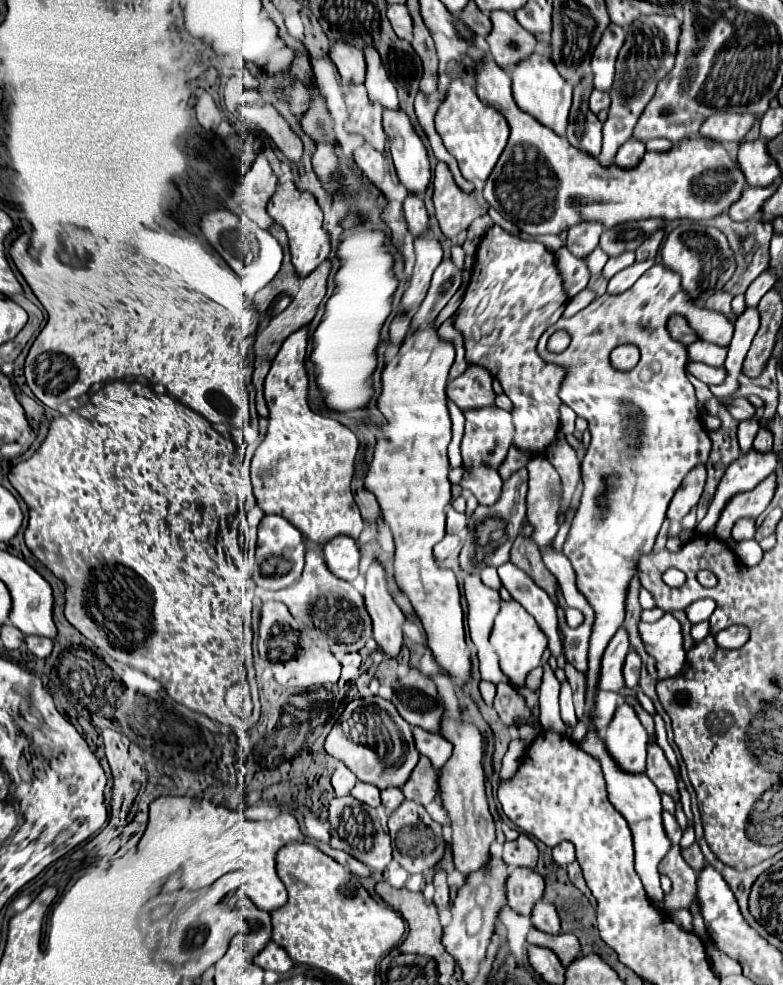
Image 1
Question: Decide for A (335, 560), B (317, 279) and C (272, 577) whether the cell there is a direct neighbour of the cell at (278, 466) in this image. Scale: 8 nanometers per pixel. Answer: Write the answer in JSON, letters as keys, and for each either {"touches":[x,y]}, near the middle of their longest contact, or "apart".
{"A":{"touches":[338,535]},"B":{"touches":[285,340]},"C":{"touches":[290,522]}}

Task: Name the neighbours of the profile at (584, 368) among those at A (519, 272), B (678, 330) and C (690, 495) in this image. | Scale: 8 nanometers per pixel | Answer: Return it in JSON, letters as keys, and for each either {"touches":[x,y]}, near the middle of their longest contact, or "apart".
{"A":{"touches":[551,363]},"B":{"touches":[687,323]},"C":{"touches":[679,486]}}

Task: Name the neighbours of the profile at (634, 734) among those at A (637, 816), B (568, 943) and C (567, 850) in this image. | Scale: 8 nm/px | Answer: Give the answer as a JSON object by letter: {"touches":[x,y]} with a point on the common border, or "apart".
{"A":{"touches":[617,761]},"B":"apart","C":"apart"}

